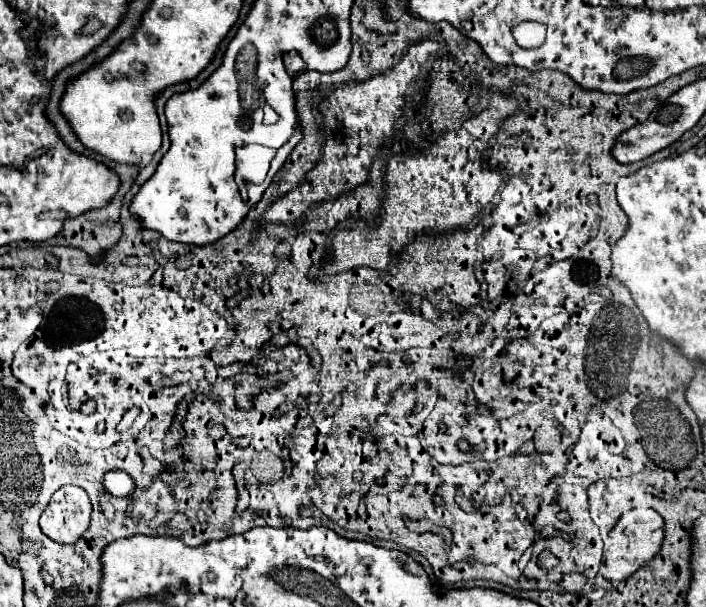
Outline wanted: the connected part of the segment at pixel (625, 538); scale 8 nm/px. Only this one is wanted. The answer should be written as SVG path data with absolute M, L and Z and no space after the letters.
M636 507L628 513L624 513L614 529L604 537L604 563L600 567L600 573L608 581L624 581L634 571L644 567L656 553L660 553L660 545L664 541L664 519L658 511L650 507Z

